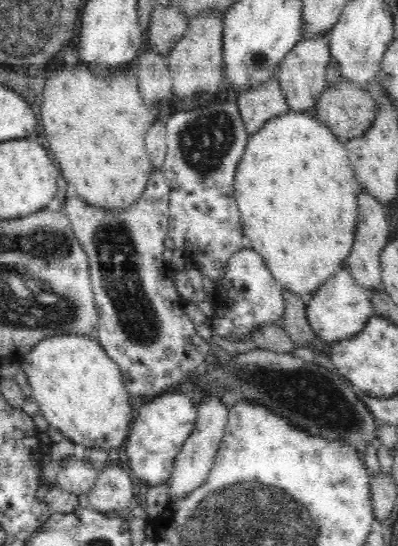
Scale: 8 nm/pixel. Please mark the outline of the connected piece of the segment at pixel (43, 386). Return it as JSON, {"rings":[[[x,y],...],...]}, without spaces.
{"rings":[[[78,333],[43,338],[20,360],[20,367],[27,373],[29,384],[33,388],[31,395],[36,398],[39,413],[50,426],[60,429],[66,439],[82,445],[84,449],[99,448],[106,452],[124,446],[124,440],[131,429],[132,398],[124,386],[119,367],[106,354],[99,341]]]}

